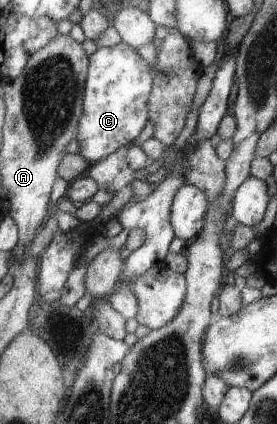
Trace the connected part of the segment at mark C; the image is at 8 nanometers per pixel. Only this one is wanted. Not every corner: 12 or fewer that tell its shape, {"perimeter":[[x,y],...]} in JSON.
{"perimeter":[[119,42],[88,57],[76,143],[93,163],[148,120],[153,73]]}

